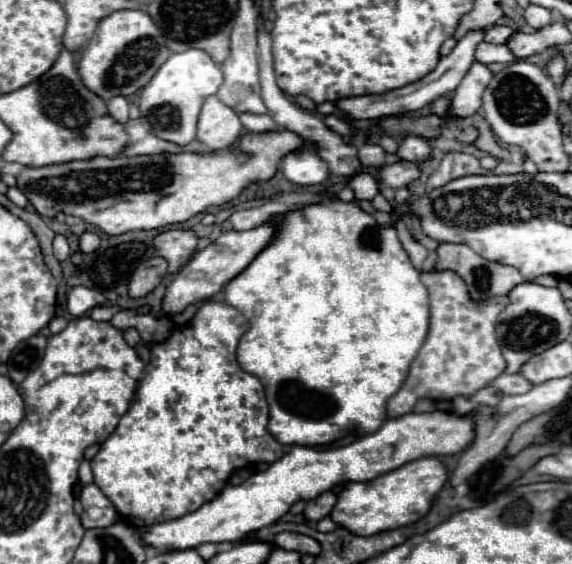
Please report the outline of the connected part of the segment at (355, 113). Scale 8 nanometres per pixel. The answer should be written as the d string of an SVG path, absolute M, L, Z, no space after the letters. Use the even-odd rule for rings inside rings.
M469 31L447 57L439 59L437 67L429 75L425 75L425 79L419 79L417 83L411 83L411 85L393 89L393 91L387 91L383 95L363 95L363 97L341 99L335 105L339 107L341 115L353 117L353 119L381 119L381 117L389 117L389 115L401 115L401 113L421 111L429 103L433 103L437 97L441 97L441 95L451 93L451 91L457 89L457 85L461 83L461 79L467 75L471 63L475 61L473 53L475 53L477 43L481 43L481 41L483 41L483 31Z

